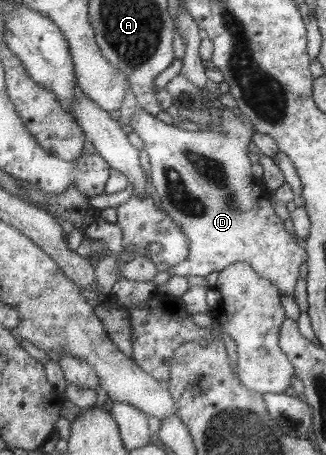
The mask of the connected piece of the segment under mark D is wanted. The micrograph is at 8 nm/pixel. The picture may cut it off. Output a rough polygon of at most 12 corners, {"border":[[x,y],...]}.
{"border":[[136,107],[150,183],[190,241],[169,275],[246,262],[293,297],[307,260],[231,109],[184,131]]}

